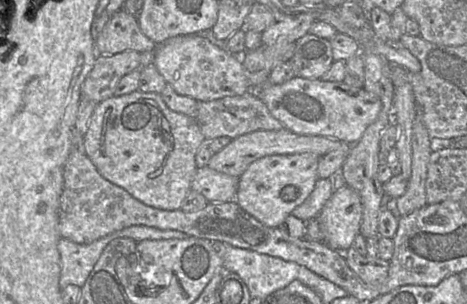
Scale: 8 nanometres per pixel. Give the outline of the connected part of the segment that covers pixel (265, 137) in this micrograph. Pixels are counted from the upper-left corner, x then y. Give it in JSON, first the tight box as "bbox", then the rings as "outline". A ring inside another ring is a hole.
{"bbox":[207,129,347,177],"outline":[[[287,129],[257,130],[232,139],[228,145],[211,156],[207,167],[230,176],[240,177],[252,162],[264,156],[301,153],[323,156],[330,151],[338,149],[342,144],[347,143],[325,136],[300,135]]]}

